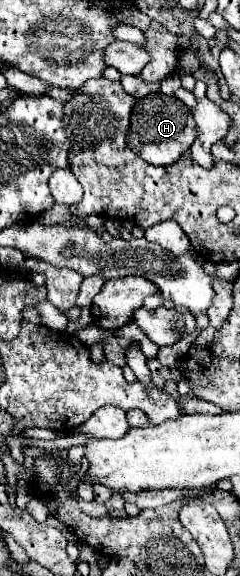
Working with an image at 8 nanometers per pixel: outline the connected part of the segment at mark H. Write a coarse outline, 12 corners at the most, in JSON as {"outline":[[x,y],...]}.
{"outline":[[122,76],[130,150],[174,164],[196,138],[192,110],[160,82]]}

